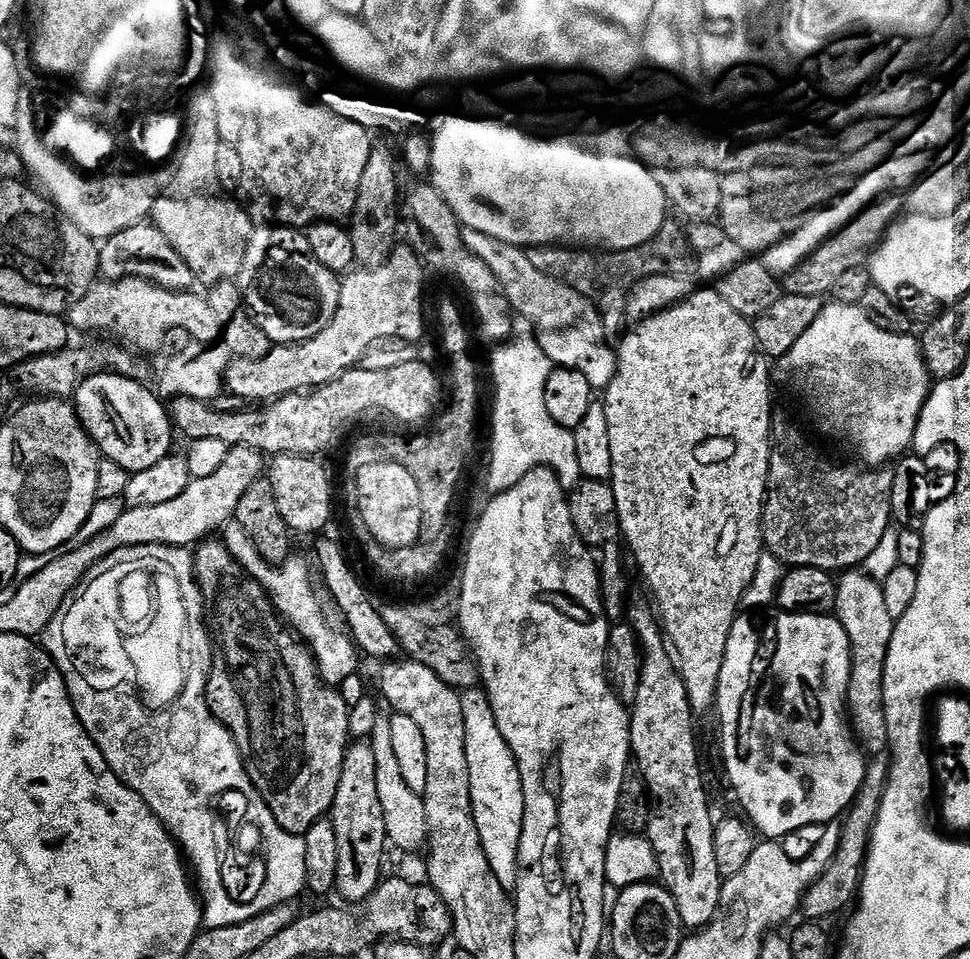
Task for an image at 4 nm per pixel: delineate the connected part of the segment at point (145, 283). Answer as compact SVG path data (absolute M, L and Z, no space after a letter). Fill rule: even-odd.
M142 276L101 279L68 309L66 320L75 331L77 328L80 332L105 332L140 354L158 351L166 344L168 332L175 328L190 330L193 341L200 345L213 345L224 335L222 318L210 306L207 295L199 296L196 290L164 288Z

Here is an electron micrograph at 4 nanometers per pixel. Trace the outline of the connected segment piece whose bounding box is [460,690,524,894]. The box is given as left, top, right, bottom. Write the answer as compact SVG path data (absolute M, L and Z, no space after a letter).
M465 691L460 701L466 726L466 770L469 774L472 817L478 826L478 838L494 878L498 878L505 892L512 894L516 890L516 863L524 821L524 795L518 766L510 746L506 746L502 732L498 730L483 691Z

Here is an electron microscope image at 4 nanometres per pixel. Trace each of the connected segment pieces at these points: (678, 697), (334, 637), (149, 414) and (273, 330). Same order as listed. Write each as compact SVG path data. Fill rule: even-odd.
M633 607L630 612L630 627L642 649L642 663L640 685L635 700L630 704L628 730L632 743L631 759L635 767L636 764L640 767L638 775L644 781L647 795L651 800L646 839L656 855L659 879L676 904L681 925L688 930L702 930L716 916L722 881L718 874L718 864L714 862L714 815L712 816L711 810L708 809L708 796L704 793L704 784L700 781L700 764L696 761L696 744L692 741L694 716L688 707L688 693L684 690L684 683L676 670L655 615L647 607L635 608Z
M291 556L273 574L274 590L272 589L271 601L279 617L287 624L287 627L310 649L316 659L316 667L319 669L321 681L328 686L339 686L346 678L357 675L356 656L358 649L352 642L352 637L343 631L335 632L324 621L320 608L316 605L316 596L312 593L312 578L310 576L311 565Z
M113 370L105 371L93 372L76 387L76 416L103 459L118 462L131 475L150 470L173 451L174 427L169 409L152 388L147 388L147 383L120 376Z
M264 226L268 228L257 227L253 231L250 242L248 243L248 250L244 265L238 277L238 283L244 294L244 302L249 312L252 313L257 324L262 326L262 330L266 330L266 334L272 339L273 345L276 346L295 346L297 344L305 344L307 340L312 340L318 334L322 334L332 320L336 316L336 311L339 308L339 294L341 287L341 277L337 273L331 272L322 262L315 257L314 250L311 249L310 242L307 235L303 231L297 230L291 226Z

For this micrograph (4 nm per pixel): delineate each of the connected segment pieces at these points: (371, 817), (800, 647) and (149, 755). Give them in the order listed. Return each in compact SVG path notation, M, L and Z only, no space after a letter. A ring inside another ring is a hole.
M356 742L349 747L344 756L342 778L338 782L338 794L332 803L330 819L334 826L334 835L338 838L338 878L336 892L341 901L352 906L363 905L382 879L380 867L384 864L384 848L386 849L386 822L382 818L382 802L378 802L378 782L375 781L374 752L371 743Z
M780 612L777 617L772 632L763 636L751 615L737 615L726 642L714 705L715 715L720 715L720 732L724 735L724 768L728 771L728 780L744 807L743 815L764 838L784 838L780 836L812 828L815 824L827 826L843 817L862 786L866 767L866 757L860 751L846 719L852 665L852 647L846 638L846 630L832 614L812 616L809 612ZM759 656L772 656L772 665L764 676L760 697L740 704L740 688L751 682Z
M194 690L175 699L182 708L180 712L172 714L168 734L158 738L158 744L138 744L138 752L132 748L132 756L118 754L124 742L117 744L115 740L105 740L100 733L92 732L92 740L97 744L102 758L106 758L115 776L127 788L137 792L142 802L146 802L148 809L162 821L186 857L198 885L204 928L234 926L279 904L295 901L296 895L305 891L304 838L286 834L278 822L274 822L274 814L270 814L266 802L262 802L258 790L248 779L234 738L208 709L205 693Z

